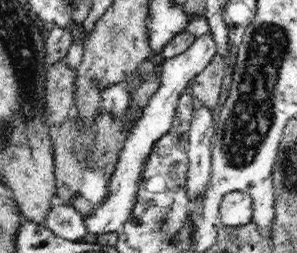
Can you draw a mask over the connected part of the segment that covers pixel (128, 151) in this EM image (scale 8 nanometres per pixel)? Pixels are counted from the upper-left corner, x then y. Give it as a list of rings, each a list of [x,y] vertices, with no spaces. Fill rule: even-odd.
[[[209,32],[196,38],[191,46],[182,54],[174,58],[159,61],[160,88],[151,97],[141,112],[135,126],[130,130],[118,153],[117,164],[109,179],[109,194],[106,200],[96,208],[87,218],[84,225],[87,227],[88,237],[96,237],[109,232],[119,232],[123,225],[131,218],[137,188],[143,178],[143,170],[151,155],[152,148],[157,140],[172,130],[177,103],[182,94],[189,91],[192,81],[209,66],[209,62],[217,55],[217,44]]]

